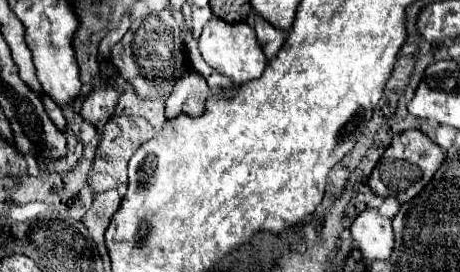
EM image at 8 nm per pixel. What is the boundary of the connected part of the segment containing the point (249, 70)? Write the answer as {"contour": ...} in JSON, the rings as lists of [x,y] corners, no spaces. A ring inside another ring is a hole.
{"contour":[[[212,16],[206,22],[206,28],[202,30],[200,52],[212,68],[216,68],[220,74],[228,76],[234,84],[256,80],[262,76],[262,72],[266,68],[266,56],[264,56],[262,46],[258,44],[258,40],[254,36],[254,28],[248,22],[244,22],[244,24],[222,24],[222,20]]]}

